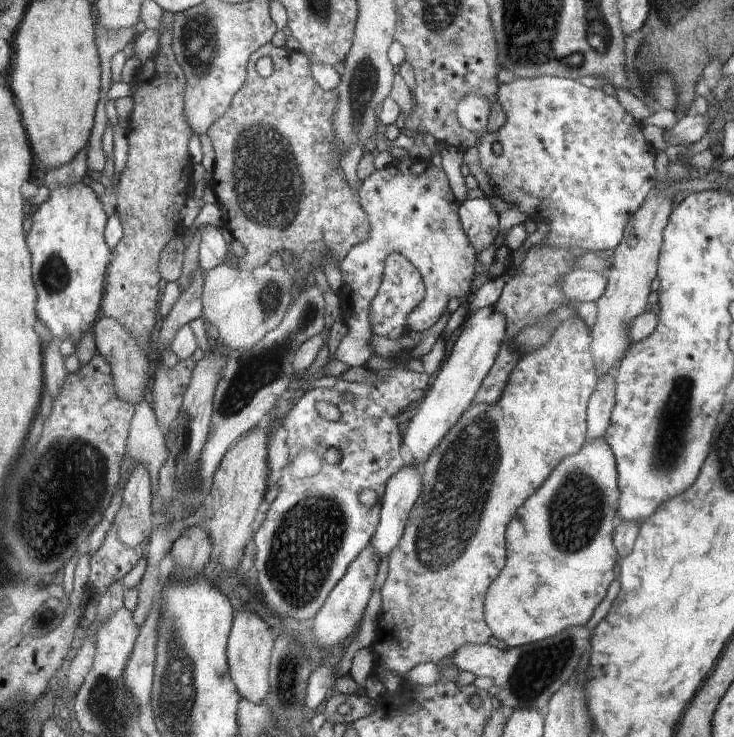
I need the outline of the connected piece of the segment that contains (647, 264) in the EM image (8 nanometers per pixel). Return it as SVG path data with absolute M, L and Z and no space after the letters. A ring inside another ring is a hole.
M662 187L654 189L650 200L642 203L642 212L630 221L630 228L626 228L626 240L621 240L620 246L614 250L611 258L610 275L607 278L604 294L596 301L598 318L593 329L593 344L591 353L595 367L598 368L598 379L608 371L616 369L618 360L632 344L628 340L629 322L636 319L645 311L650 294L650 283L657 278L657 264L660 262L661 248L664 246L664 230L672 218L672 191L665 191Z

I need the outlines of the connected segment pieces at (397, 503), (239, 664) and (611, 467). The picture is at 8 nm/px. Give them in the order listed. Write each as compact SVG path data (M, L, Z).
M407 464L388 480L382 499L380 522L372 545L382 559L400 540L410 509L422 490L420 466Z
M240 608L234 616L234 632L230 632L230 672L234 672L234 684L242 697L263 704L269 689L269 662L274 644L270 626L254 614L253 609Z
M606 436L586 440L577 453L562 459L558 463L556 470L545 480L546 488L542 488L542 492L538 492L538 496L529 496L530 500L525 500L526 504L521 506L522 512L518 512L518 516L513 516L514 524L510 524L510 532L505 532L505 537L508 541L508 560L505 564L506 572L502 572L502 576L497 576L498 584L494 584L494 588L490 588L490 600L485 600L484 609L485 620L490 620L490 628L494 628L494 636L498 640L505 642L510 648L521 647L536 641L548 639L570 627L586 627L586 622L592 618L596 606L604 600L608 586L616 578L614 576L614 566L616 566L616 562L620 562L621 560L616 544L614 544L614 532L616 532L617 512L620 504L620 484L617 459L613 449L605 438Z

